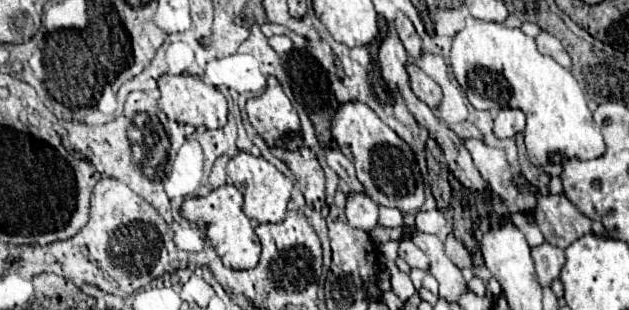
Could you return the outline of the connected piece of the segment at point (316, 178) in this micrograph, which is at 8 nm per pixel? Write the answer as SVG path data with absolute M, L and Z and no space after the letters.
M300 147L298 151L286 151L286 149L272 149L274 155L278 155L288 169L296 175L300 189L306 197L306 205L320 211L326 203L324 197L324 171L314 155L312 149Z

